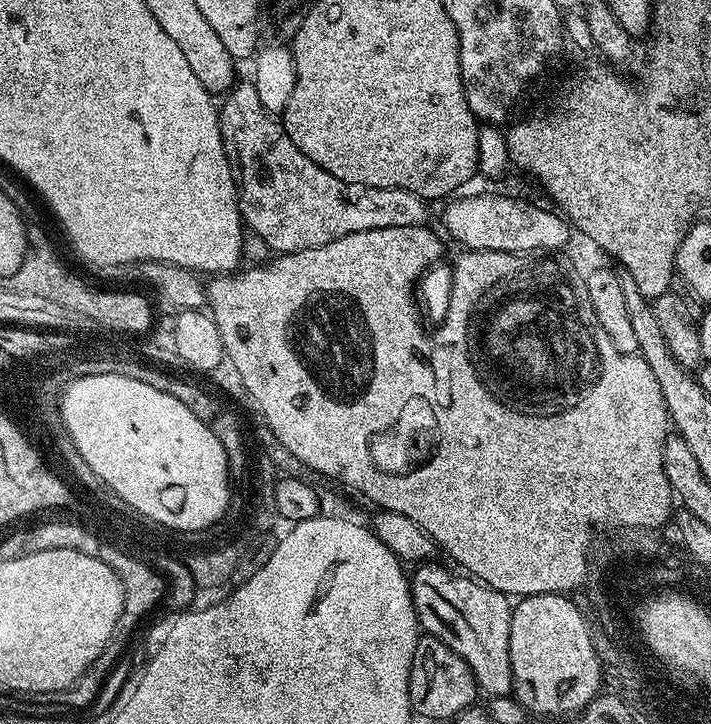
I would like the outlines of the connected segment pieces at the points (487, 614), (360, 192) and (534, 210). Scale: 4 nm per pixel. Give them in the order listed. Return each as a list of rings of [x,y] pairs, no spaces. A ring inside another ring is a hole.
[[[430,562],[423,563],[416,573],[411,573],[410,587],[412,590],[412,605],[416,611],[416,621],[427,635],[436,636],[443,644],[450,646],[454,654],[458,654],[470,666],[479,691],[488,696],[504,696],[513,691],[512,667],[508,653],[507,639],[502,638],[502,626],[512,621],[513,605],[506,599],[505,593],[496,592],[493,588],[470,578],[455,580],[440,568],[434,568]]]
[[[244,78],[244,81],[237,83],[235,88],[227,95],[228,105],[222,108],[219,113],[220,118],[220,136],[224,140],[224,150],[228,155],[228,166],[232,171],[232,181],[236,184],[236,204],[240,208],[240,215],[243,223],[252,227],[252,232],[265,244],[265,249],[273,248],[273,253],[287,254],[289,252],[301,252],[302,250],[314,250],[318,246],[326,246],[326,242],[334,242],[338,238],[346,238],[346,234],[354,234],[355,232],[365,232],[366,230],[374,230],[375,228],[393,228],[394,226],[417,226],[423,225],[425,201],[415,196],[413,192],[407,192],[401,188],[364,188],[360,184],[347,184],[338,178],[334,178],[334,174],[330,174],[326,170],[322,170],[314,162],[310,162],[310,158],[306,158],[306,154],[302,154],[302,150],[298,150],[298,146],[294,146],[294,142],[290,142],[290,138],[284,133],[283,123],[273,113],[266,111],[262,106],[262,102],[258,102],[258,90],[252,85],[251,79]]]
[[[484,192],[481,196],[464,196],[457,195],[449,199],[444,208],[444,228],[457,240],[458,243],[464,244],[465,249],[475,250],[478,252],[506,252],[509,254],[532,254],[536,248],[560,248],[568,240],[570,225],[559,211],[551,210],[547,212],[544,208],[539,208],[536,204],[527,204],[524,200],[511,200],[508,196],[491,196],[490,193]]]

